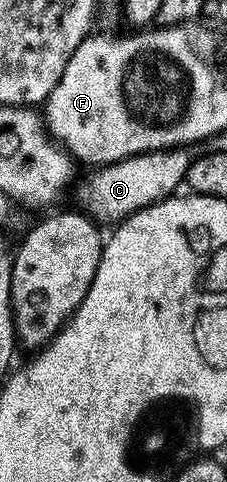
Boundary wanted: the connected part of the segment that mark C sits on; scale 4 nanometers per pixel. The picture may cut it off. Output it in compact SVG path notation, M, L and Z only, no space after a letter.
M173 147L169 151L132 155L117 163L106 163L90 170L93 172L81 184L76 184L80 210L98 224L116 225L139 209L170 198L184 184L187 169L195 158L194 152L191 152L189 147Z

